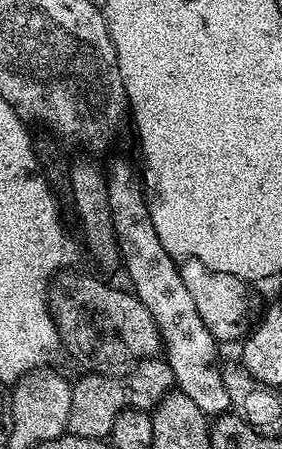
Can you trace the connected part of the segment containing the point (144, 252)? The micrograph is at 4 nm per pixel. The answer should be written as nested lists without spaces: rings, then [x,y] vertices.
[[[118,158],[107,167],[108,200],[110,200],[113,228],[118,256],[123,260],[130,278],[133,295],[137,296],[146,310],[150,310],[159,328],[164,345],[164,359],[171,368],[173,383],[177,389],[197,403],[204,415],[214,418],[231,409],[223,369],[217,364],[218,341],[210,334],[190,290],[186,288],[175,257],[162,246],[150,218],[147,195],[143,181],[133,166],[124,158]]]

